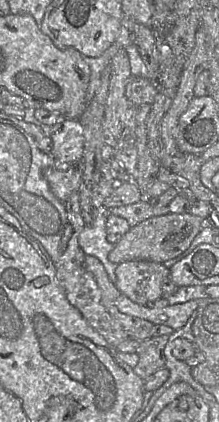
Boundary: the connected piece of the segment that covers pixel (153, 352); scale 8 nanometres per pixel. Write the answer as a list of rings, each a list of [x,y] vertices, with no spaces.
[[[152,336],[149,339],[139,341],[136,351],[139,361],[133,370],[140,378],[147,379],[157,370],[165,367],[163,351],[168,342],[168,336]]]

